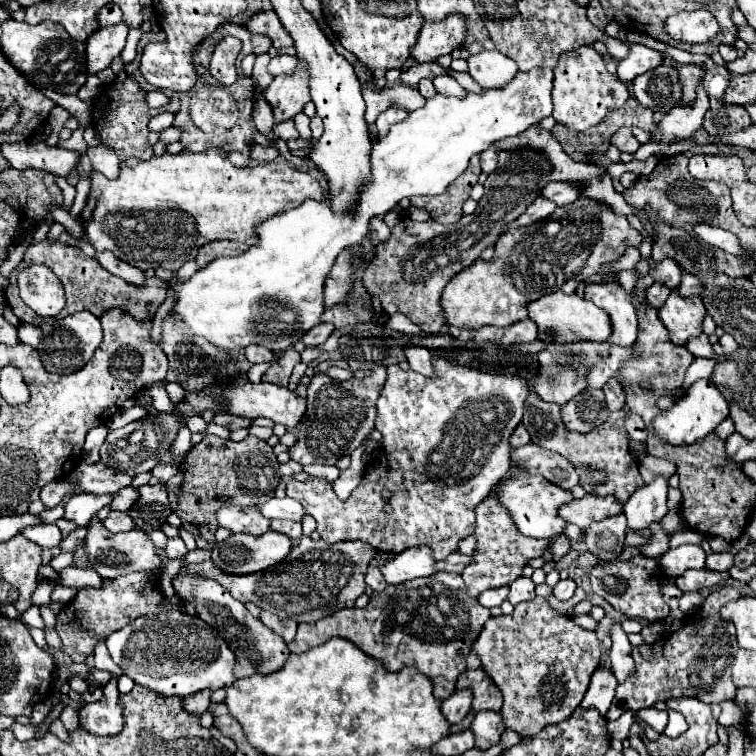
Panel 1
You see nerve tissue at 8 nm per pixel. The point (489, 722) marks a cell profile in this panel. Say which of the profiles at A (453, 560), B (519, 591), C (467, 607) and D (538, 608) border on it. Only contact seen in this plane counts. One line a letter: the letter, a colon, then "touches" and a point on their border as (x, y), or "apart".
A: apart
B: apart
C: apart
D: touches (502, 720)

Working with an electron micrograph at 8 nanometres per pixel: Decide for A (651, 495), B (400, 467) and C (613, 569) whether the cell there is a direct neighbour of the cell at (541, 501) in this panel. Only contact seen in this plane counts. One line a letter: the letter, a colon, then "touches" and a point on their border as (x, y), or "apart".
A: apart
B: touches (503, 477)
C: apart

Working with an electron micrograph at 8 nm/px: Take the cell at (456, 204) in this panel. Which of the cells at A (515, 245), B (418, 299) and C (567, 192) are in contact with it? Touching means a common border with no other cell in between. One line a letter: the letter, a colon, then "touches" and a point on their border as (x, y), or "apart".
A: apart
B: touches (445, 223)
C: apart

